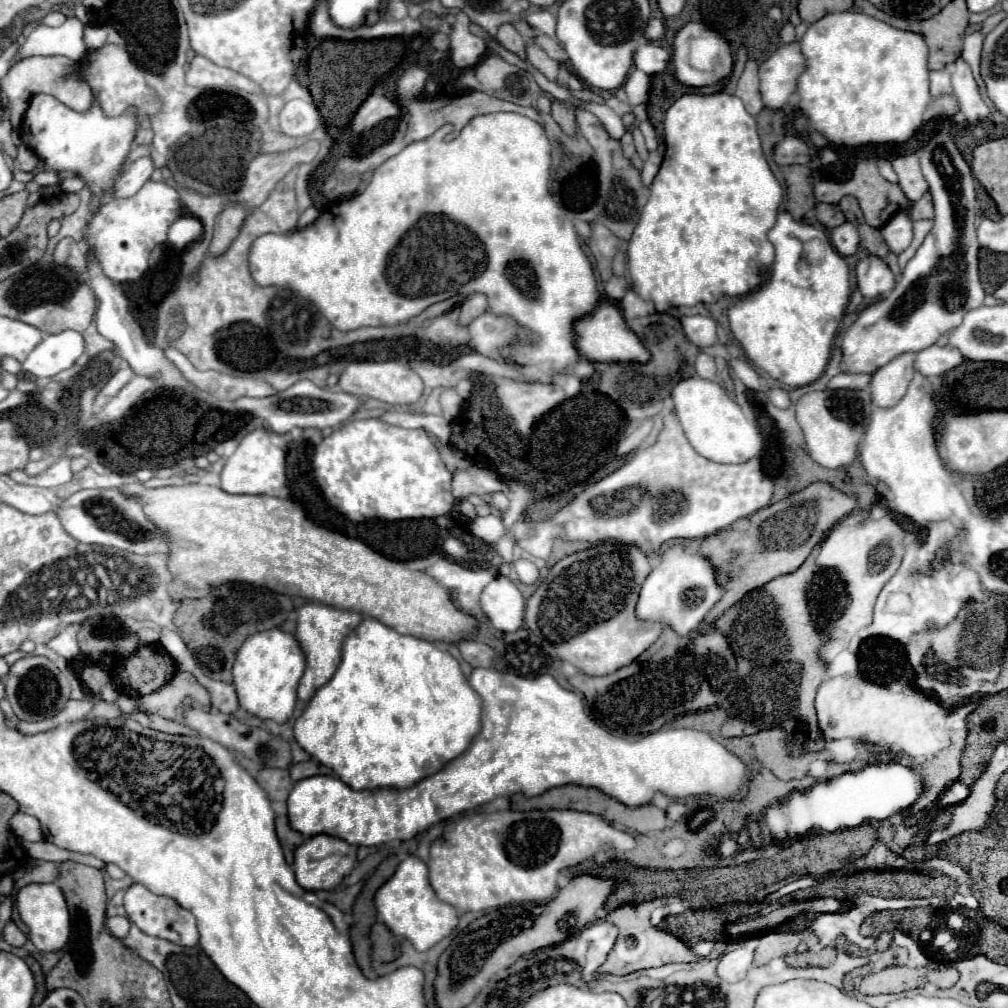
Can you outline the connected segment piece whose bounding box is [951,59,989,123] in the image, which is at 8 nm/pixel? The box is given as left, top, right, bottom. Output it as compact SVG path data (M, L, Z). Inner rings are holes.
M963 59L955 61L951 83L953 83L953 93L959 101L959 107L965 115L965 119L969 123L983 121L989 115L989 107L987 107L987 103L983 101L983 97L979 93L979 87L973 79L969 63L965 63Z

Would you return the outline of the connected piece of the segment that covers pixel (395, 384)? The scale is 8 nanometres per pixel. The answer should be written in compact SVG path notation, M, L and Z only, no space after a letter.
M350 361L345 371L339 375L337 383L343 391L359 397L373 397L389 405L409 405L417 403L423 395L423 381L421 377L409 369L401 367L397 361Z

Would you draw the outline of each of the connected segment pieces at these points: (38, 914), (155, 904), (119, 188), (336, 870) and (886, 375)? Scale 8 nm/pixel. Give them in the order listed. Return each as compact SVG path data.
M55 883L25 885L17 893L17 909L19 909L21 921L29 927L29 939L33 941L33 945L39 951L57 951L57 949L65 947L69 933L71 933L71 923L69 923L67 903L65 903L65 897L63 897L63 891L59 885L55 885Z
M135 883L127 889L127 893L125 893L125 911L127 911L129 921L133 921L143 933L147 933L151 937L167 939L167 941L171 941L175 945L181 945L181 947L195 947L197 941L199 941L195 917L187 909L179 907L179 903L175 903L169 897L161 897L161 895L151 893L147 887L143 887L139 883Z
M141 157L137 161L133 161L117 179L115 183L115 197L127 197L127 195L135 195L145 181L149 181L151 173L153 173L153 161L151 157Z
M313 835L309 837L303 845L299 845L295 849L295 875L297 875L297 883L309 891L331 891L335 889L345 875L351 873L353 865L357 861L357 847L349 845L347 841L333 837L333 835Z
M915 353L899 355L871 377L869 391L873 397L873 405L893 407L905 395L907 385L915 375L913 361L915 361Z

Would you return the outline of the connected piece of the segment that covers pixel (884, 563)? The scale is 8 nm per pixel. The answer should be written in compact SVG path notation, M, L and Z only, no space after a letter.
M893 513L881 517L881 519L865 519L861 523L854 523L859 515L851 515L837 523L829 535L823 539L817 563L821 567L835 569L847 587L847 595L851 597L851 605L847 611L833 623L833 639L821 647L821 659L825 663L831 663L837 653L847 649L851 637L873 619L873 605L883 589L883 585L893 577L893 573L899 569L901 559L905 555L905 537L907 531L897 523Z

